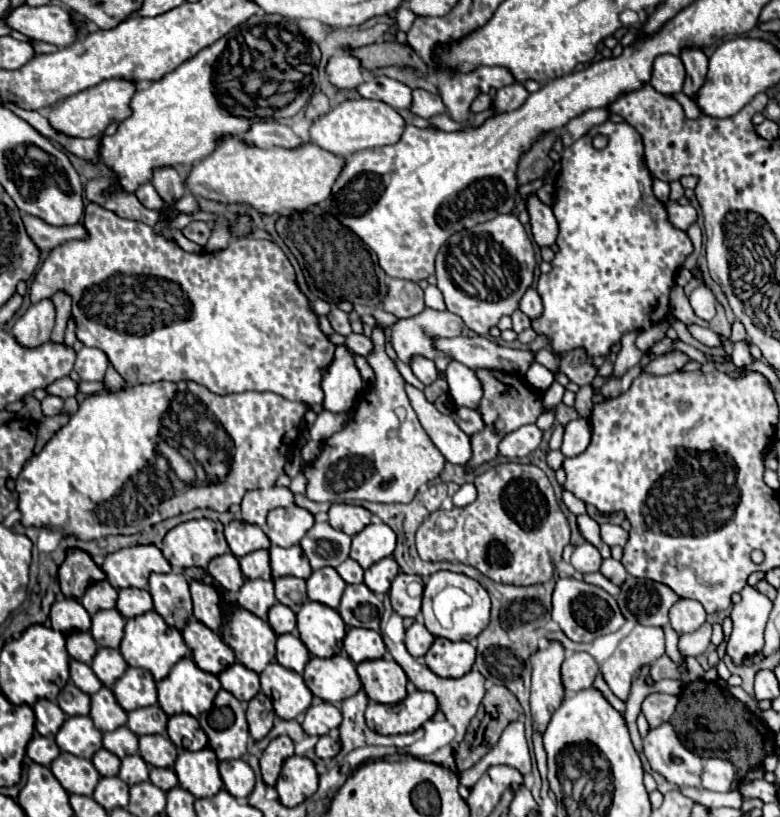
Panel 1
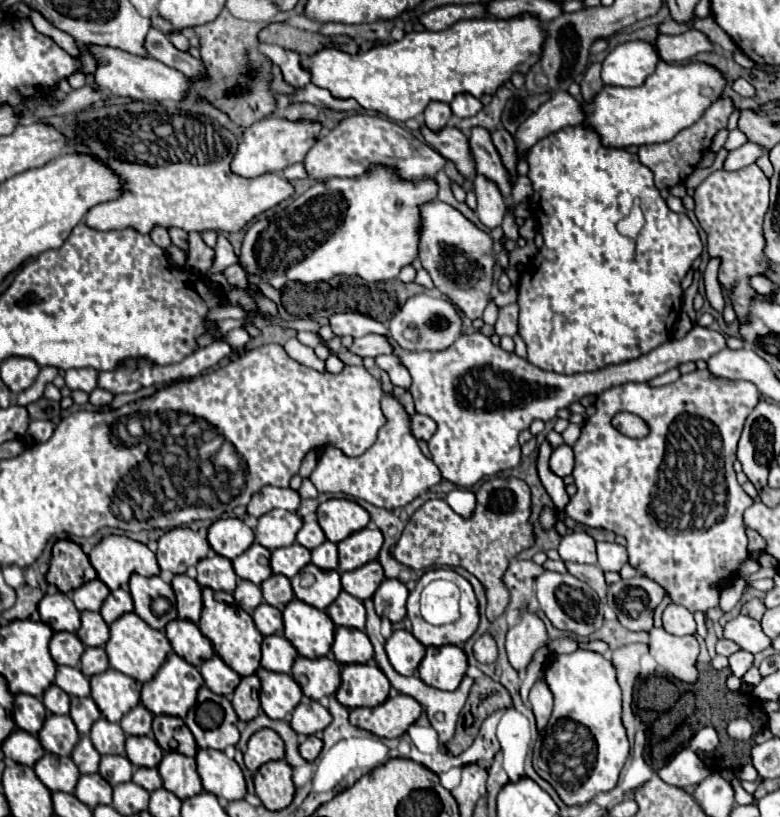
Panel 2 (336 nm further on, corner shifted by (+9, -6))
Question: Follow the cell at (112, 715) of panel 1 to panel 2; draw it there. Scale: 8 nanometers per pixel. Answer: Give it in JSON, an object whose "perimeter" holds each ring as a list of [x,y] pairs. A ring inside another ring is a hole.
{"perimeter":[[[71,698],[71,712],[69,716],[75,720],[81,736],[87,736],[91,726],[101,718],[101,710],[93,702],[93,698]]]}

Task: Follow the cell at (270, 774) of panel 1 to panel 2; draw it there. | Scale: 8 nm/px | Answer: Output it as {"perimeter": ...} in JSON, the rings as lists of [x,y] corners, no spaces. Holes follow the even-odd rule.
{"perimeter":[[[269,728],[255,732],[249,740],[249,748],[245,752],[245,766],[251,774],[255,774],[263,764],[271,760],[283,760],[285,744],[281,736]]]}

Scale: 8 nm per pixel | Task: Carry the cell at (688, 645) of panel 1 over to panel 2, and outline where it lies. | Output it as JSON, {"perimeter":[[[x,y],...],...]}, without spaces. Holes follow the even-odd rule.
{"perimeter":[[[653,628],[649,632],[649,648],[655,662],[673,678],[695,684],[697,682],[697,658],[699,642],[695,636],[673,636],[663,628]]]}

